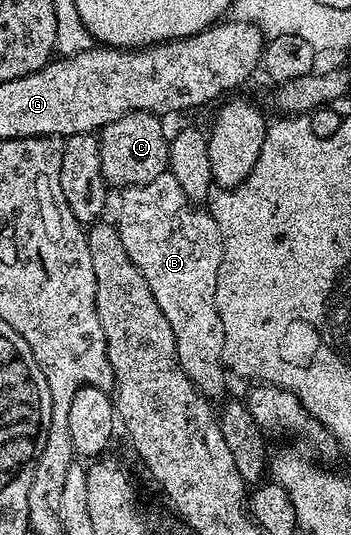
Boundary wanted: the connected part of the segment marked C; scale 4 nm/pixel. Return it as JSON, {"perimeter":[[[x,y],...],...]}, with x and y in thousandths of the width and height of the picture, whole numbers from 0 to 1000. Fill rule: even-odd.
{"perimeter":[[[368,209],[353,221],[330,221],[276,249],[285,273],[285,318],[316,353],[356,355],[433,340],[484,310],[484,262],[462,241],[447,215],[433,209]]]}

